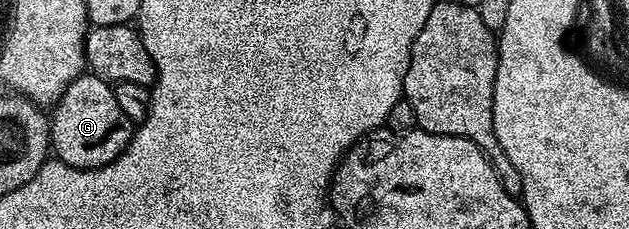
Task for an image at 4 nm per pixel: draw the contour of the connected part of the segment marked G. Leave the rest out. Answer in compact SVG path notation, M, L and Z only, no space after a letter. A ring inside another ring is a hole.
M83 72L63 90L62 96L53 105L49 121L50 146L57 161L74 168L93 170L99 166L110 164L128 146L134 133L134 124L118 108L118 100L114 96L112 86L103 82L99 76L91 72Z

